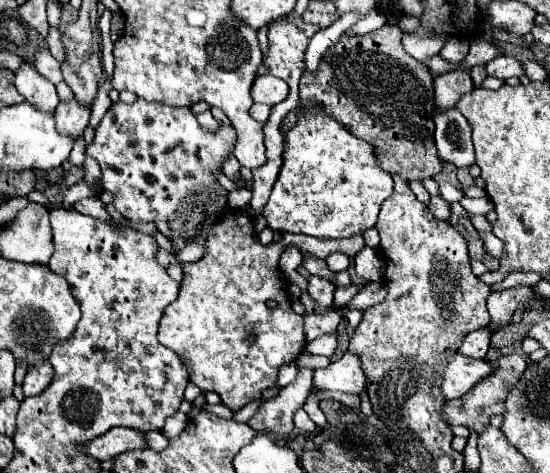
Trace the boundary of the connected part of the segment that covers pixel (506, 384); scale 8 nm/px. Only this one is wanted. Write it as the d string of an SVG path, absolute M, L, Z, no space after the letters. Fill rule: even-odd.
M504 355L498 361L498 367L494 369L494 373L480 381L476 387L472 387L464 397L454 399L454 401L446 401L444 409L442 409L442 419L446 419L446 425L464 425L476 433L482 433L482 429L486 429L486 423L490 423L492 415L502 415L504 413L504 401L510 395L510 391L514 389L514 385L518 383L520 375L526 369L526 361L518 355Z

